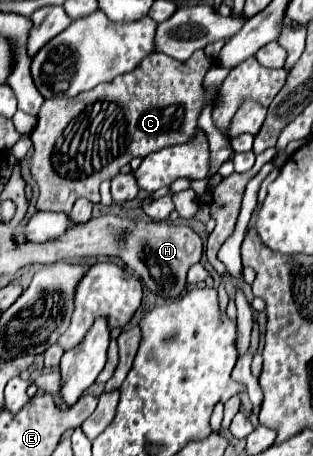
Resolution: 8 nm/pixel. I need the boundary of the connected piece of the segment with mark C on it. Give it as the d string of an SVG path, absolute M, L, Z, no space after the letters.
M196 51L196 55L192 55L188 61L176 61L164 53L154 53L144 59L136 71L124 73L110 83L100 83L84 95L44 101L38 113L38 125L30 135L34 143L32 175L40 187L38 209L68 213L72 211L72 205L78 197L86 197L92 203L98 203L100 183L112 179L120 167L130 163L132 157L146 157L148 153L162 147L188 141L198 127L196 117L202 103L206 101L202 79L210 65L212 61L204 55L204 51Z

